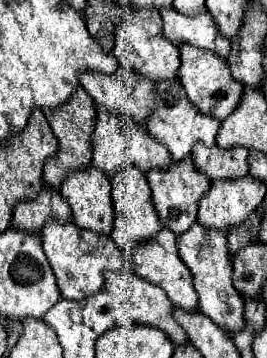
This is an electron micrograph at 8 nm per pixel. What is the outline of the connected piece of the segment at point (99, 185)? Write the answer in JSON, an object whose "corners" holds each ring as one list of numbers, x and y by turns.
{"corners":[[96,168,74,172,66,178,60,194,72,210,72,220,82,230,110,236,114,214,110,198,110,180]]}

